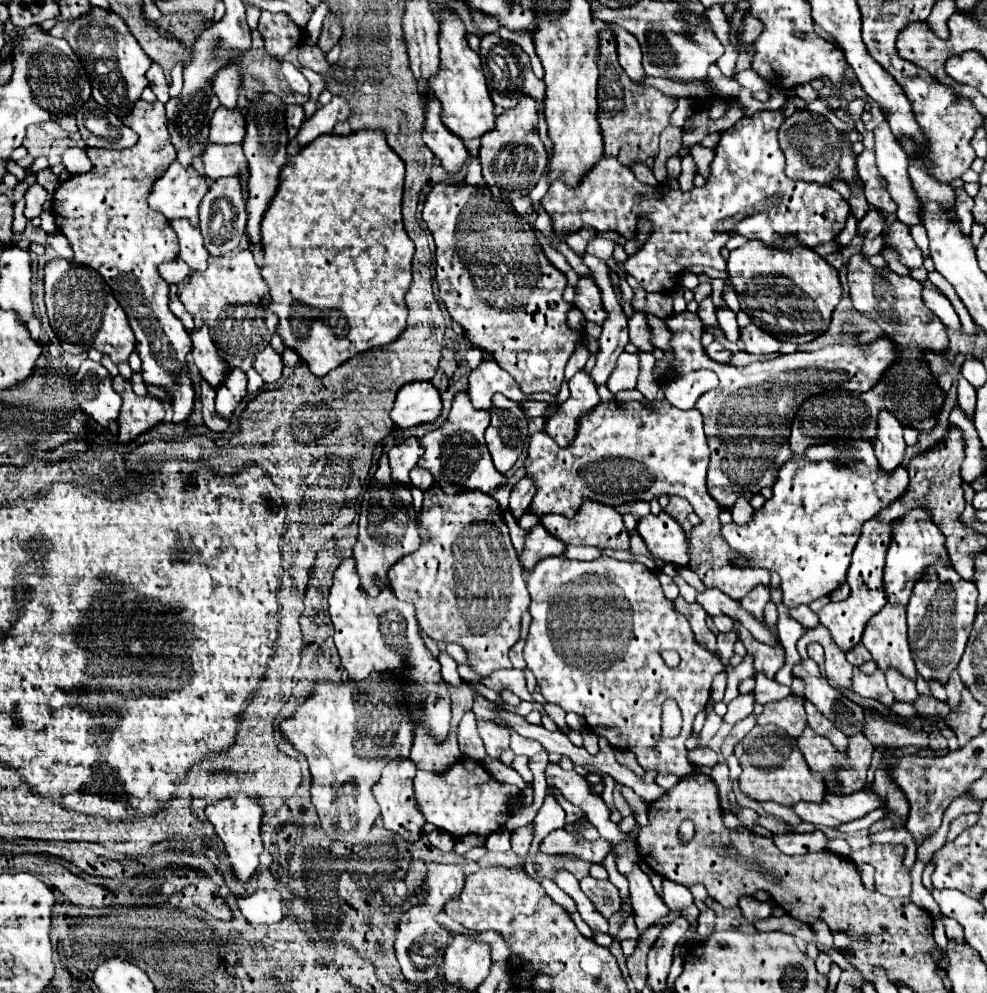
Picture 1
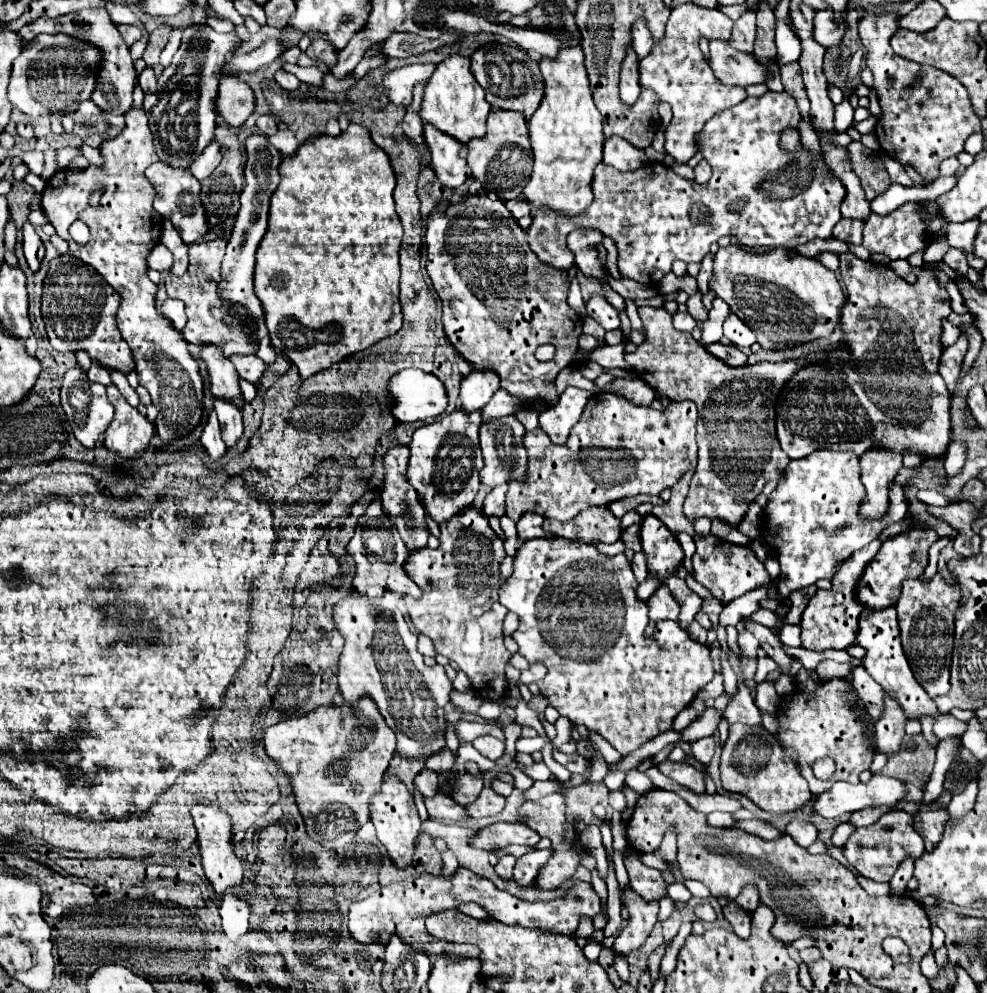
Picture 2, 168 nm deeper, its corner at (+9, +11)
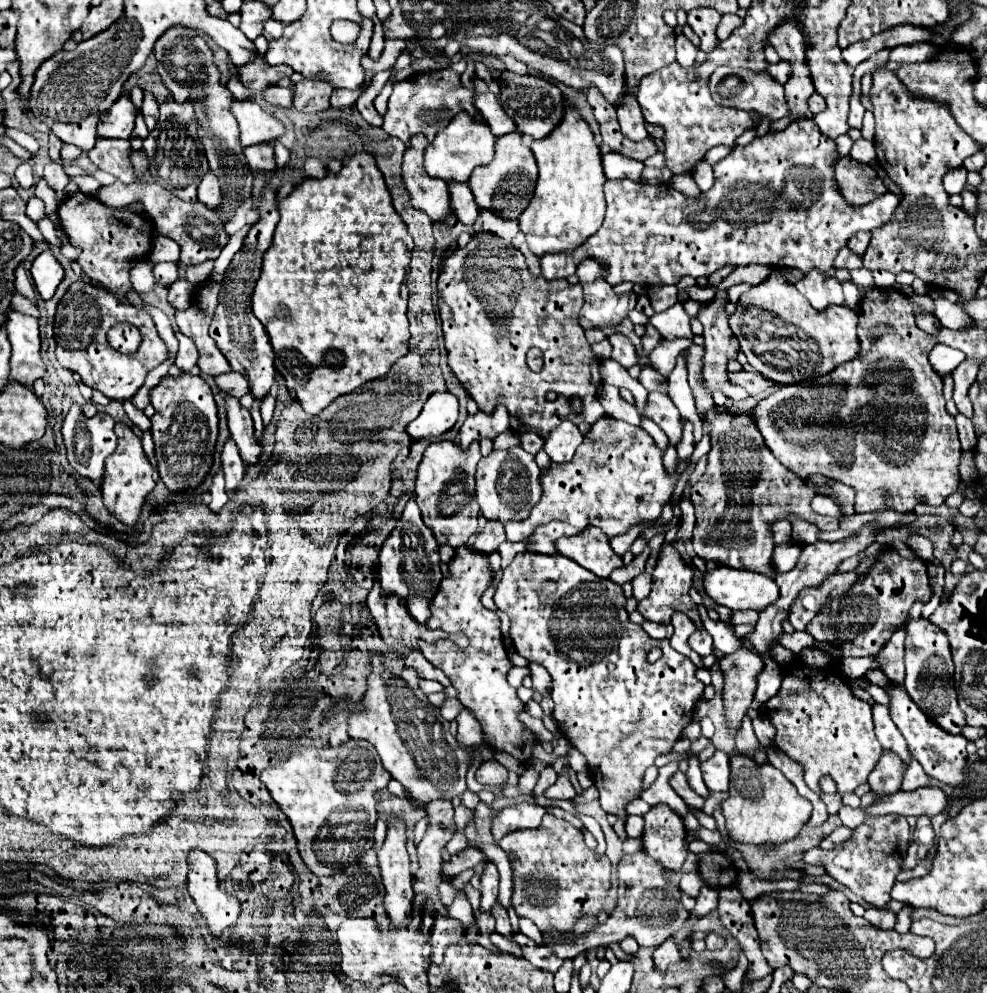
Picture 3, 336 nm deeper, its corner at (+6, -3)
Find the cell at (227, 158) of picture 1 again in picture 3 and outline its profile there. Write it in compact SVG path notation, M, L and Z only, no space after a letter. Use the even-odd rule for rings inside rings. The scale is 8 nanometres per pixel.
M207 172L199 184L199 202L203 202L207 208L219 210L223 204L219 178L213 172Z

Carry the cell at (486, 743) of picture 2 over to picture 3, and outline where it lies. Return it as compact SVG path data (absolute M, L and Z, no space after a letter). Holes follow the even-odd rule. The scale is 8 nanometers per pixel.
M485 760L477 768L477 782L485 786L505 786L507 782L507 770L495 760Z

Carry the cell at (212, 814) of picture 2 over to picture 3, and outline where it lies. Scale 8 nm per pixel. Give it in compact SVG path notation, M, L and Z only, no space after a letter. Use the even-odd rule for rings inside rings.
M201 850L189 852L187 890L199 914L205 918L211 936L219 938L225 928L235 924L241 904L221 888L215 874L215 860Z

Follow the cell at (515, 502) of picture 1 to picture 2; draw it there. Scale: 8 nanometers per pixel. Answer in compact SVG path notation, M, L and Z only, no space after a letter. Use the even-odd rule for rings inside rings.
M496 486L484 500L484 506L482 506L482 512L486 516L502 516L504 514L504 498L506 498L506 490L508 486Z

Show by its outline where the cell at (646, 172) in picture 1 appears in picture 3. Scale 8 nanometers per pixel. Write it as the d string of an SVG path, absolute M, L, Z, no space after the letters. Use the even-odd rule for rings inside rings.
M607 152L607 154L603 154L603 170L605 170L605 176L607 176L609 180L629 178L629 180L639 182L643 168L645 168L643 162L631 160L631 158L627 158L627 156L619 156L617 152Z

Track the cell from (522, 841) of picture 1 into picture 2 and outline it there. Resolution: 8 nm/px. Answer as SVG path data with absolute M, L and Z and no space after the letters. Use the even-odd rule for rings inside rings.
M502 854L500 860L498 860L498 864L496 864L496 872L502 878L510 878L512 870L514 870L514 864L516 864L516 858L512 854Z

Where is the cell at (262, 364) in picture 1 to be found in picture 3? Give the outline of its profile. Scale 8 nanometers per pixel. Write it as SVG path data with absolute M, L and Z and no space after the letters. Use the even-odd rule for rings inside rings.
M227 372L221 376L215 376L215 386L221 392L231 394L235 398L249 394L249 380L247 380L247 376L241 376L239 372Z

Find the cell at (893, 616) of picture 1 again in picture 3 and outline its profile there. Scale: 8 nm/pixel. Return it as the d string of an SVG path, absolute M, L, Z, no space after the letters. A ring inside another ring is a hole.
M891 686L887 688L887 694L891 696L891 718L895 722L895 726L901 730L901 734L905 736L907 740L907 746L909 746L909 752L913 758L919 760L919 764L923 766L923 770L947 784L947 786L963 786L965 782L965 776L963 776L963 768L965 768L965 760L967 760L967 750L965 750L965 744L967 744L967 738L963 734L949 734L945 730L941 730L931 718L927 718L915 704L913 700L907 696L905 688L899 688L899 686Z

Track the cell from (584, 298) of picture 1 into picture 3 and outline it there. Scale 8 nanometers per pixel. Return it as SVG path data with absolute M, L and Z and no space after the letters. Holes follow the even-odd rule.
M611 334L611 336L609 336L609 342L613 344L613 354L611 354L611 358L613 358L615 362L619 362L619 364L621 364L623 368L627 368L627 370L637 364L637 350L633 348L633 344L631 344L629 338L625 338L623 334Z

